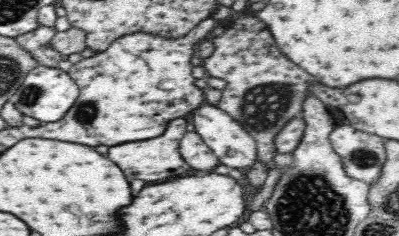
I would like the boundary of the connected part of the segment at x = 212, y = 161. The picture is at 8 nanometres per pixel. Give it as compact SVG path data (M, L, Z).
M187 131L185 136L180 140L180 152L184 156L187 164L191 169L196 169L205 173L219 166L219 159L215 156L214 151L202 140L198 132Z

